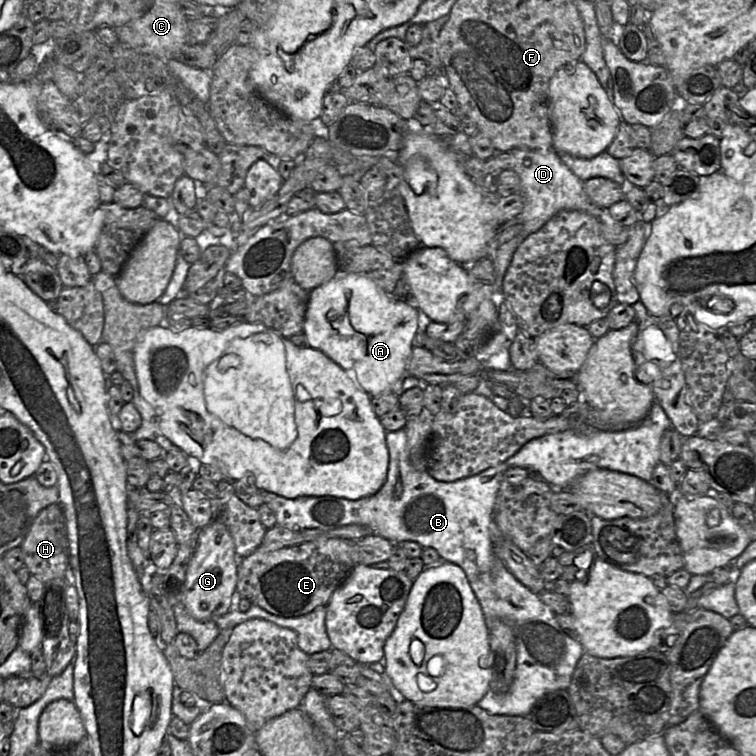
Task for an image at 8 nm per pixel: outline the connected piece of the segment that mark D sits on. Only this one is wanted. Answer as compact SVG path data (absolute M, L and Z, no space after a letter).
M514 148L509 150L513 157L513 170L520 178L520 193L525 198L525 205L521 212L521 232L501 245L493 254L492 261L495 271L494 290L501 290L504 275L511 263L514 252L520 243L530 234L540 230L552 217L562 210L579 210L595 216L600 222L606 219L608 209L594 205L587 197L584 182L579 179L560 159L554 148L549 150L529 150Z

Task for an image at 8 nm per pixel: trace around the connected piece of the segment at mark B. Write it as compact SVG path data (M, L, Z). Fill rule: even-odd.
M404 428L400 429L400 430L397 430L397 431L387 431L386 432L386 436L385 436L385 439L386 439L386 445L387 445L387 448L388 448L388 452L389 452L389 466L388 466L388 471L387 471L387 478L386 478L386 481L384 483L384 485L381 487L381 489L374 495L371 495L371 496L368 496L368 497L364 497L364 498L360 498L360 499L357 499L357 500L349 500L349 499L346 499L346 498L341 498L341 497L336 497L336 496L331 496L331 495L325 495L325 496L301 496L301 497L298 497L298 498L295 498L295 499L288 499L288 498L285 498L285 497L282 497L282 496L279 496L277 494L274 494L272 492L267 492L267 491L262 491L261 492L261 495L263 497L263 502L266 503L275 513L275 516L276 516L276 525L280 526L280 527L283 527L283 528L286 528L286 529L289 529L289 530L292 530L292 531L298 531L298 530L303 530L303 529L320 529L320 530L330 530L330 529L335 529L335 528L339 528L339 527L343 527L343 526L347 526L347 525L352 525L352 524L357 524L357 525L363 525L363 526L366 526L368 527L374 534L377 534L379 536L382 536L383 538L385 539L388 539L389 541L391 541L392 543L395 543L395 544L400 544L401 542L404 542L404 541L415 541L417 543L419 543L423 548L434 548L438 554L441 556L441 559L443 561L448 561L448 562L451 562L451 563L454 563L454 564L457 564L458 566L460 566L463 571L465 572L466 574L466 577L469 581L469 584L474 592L474 594L476 595L479 603L480 603L480 606L481 606L481 609L482 609L482 612L483 612L483 615L484 615L484 618L485 618L485 621L486 621L486 625L487 625L487 620L488 619L499 619L501 621L504 621L506 622L507 624L510 625L510 627L512 628L513 630L513 634L514 634L514 639L515 639L515 646L516 646L516 667L515 667L515 674L514 674L514 680L513 680L513 683L509 689L509 691L507 693L504 693L504 694L498 694L498 693L495 693L493 692L492 690L488 690L486 692L486 694L478 701L477 705L484 709L485 711L491 713L491 714L496 714L496 715L510 715L510 716L527 716L528 713L530 712L532 706L534 705L534 703L541 697L543 696L544 694L550 692L550 691L553 691L553 690L558 690L558 689L567 689L569 687L569 684L570 684L570 681L571 681L571 678L572 678L572 675L573 675L573 672L576 668L576 665L579 661L579 659L581 658L581 656L583 655L584 653L584 648L583 646L580 644L579 641L576 641L572 638L570 638L559 626L557 620L556 620L556 614L546 605L544 604L541 599L539 598L539 596L535 593L533 593L532 591L530 591L527 587L525 587L520 581L517 580L517 578L515 578L513 576L513 574L507 569L507 567L505 566L505 564L503 563L503 561L501 559L499 559L495 553L495 529L496 529L496 524L494 523L493 521L493 514L494 514L494 507L495 507L495 502L496 502L496 497L497 497L497 493L500 489L500 485L501 485L501 481L502 481L502 476L503 474L505 473L505 471L510 468L510 467L513 467L513 466L517 466L517 465L512 465L512 466L509 466L508 464L506 464L505 462L502 462L494 467L491 467L491 468L488 468L476 475L473 475L473 476L469 476L469 477L465 477L465 478L461 478L461 479L457 479L455 481L440 481L440 480L436 480L435 478L433 478L429 473L428 471L419 471L417 470L411 463L410 461L410 456L409 456L409 448L408 448L408 441L407 441L407 435L406 435L406 431Z

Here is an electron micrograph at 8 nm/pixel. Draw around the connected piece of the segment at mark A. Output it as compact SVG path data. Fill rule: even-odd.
M339 272L330 281L309 291L303 334L308 345L323 352L345 370L354 371L353 383L369 396L387 392L403 392L401 379L419 330L419 311L416 307L387 293L370 278L356 273Z

